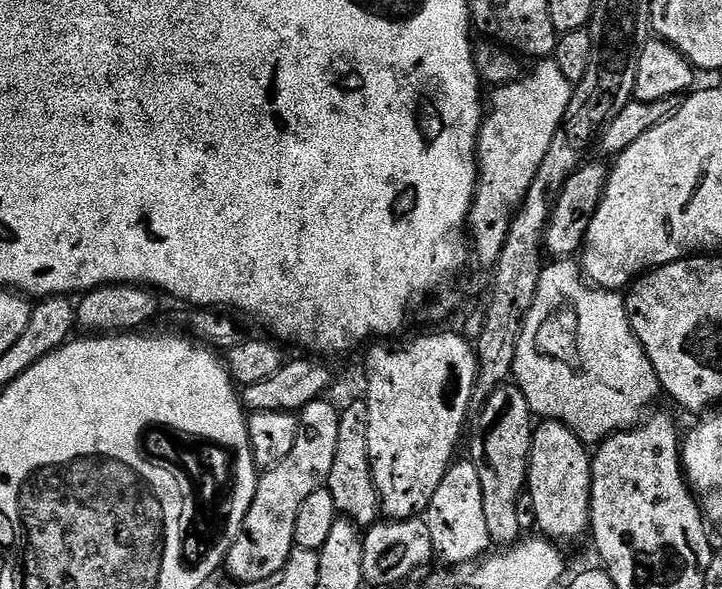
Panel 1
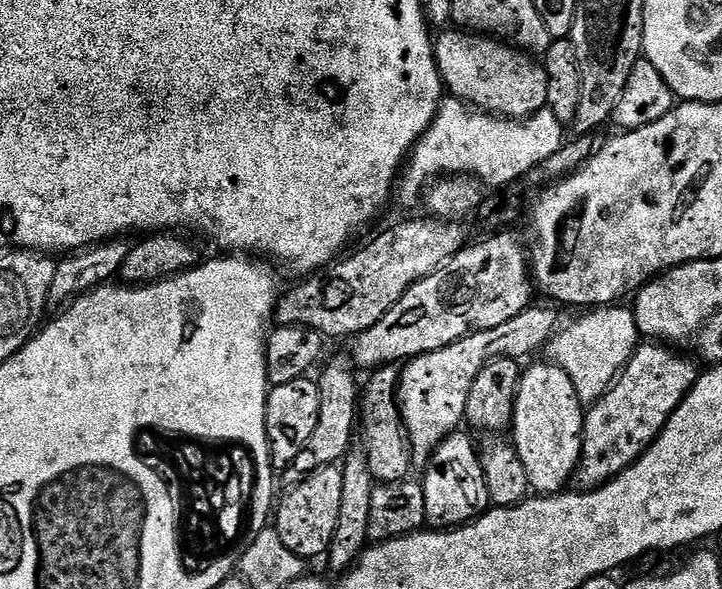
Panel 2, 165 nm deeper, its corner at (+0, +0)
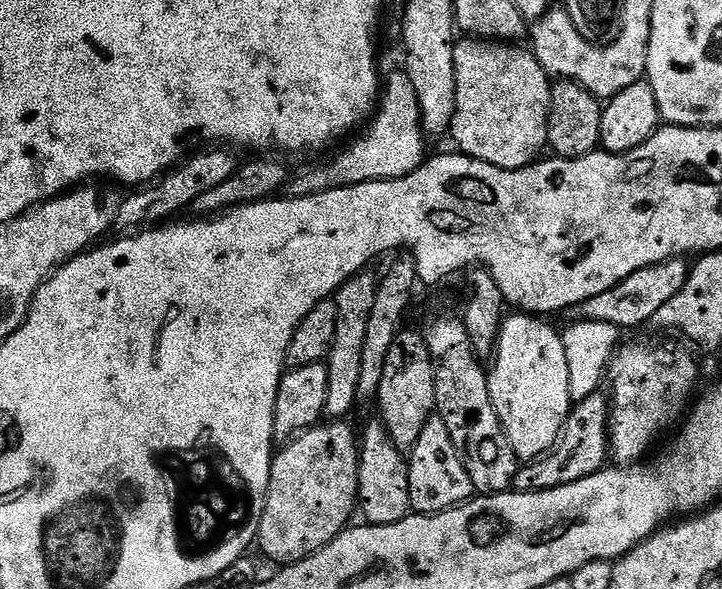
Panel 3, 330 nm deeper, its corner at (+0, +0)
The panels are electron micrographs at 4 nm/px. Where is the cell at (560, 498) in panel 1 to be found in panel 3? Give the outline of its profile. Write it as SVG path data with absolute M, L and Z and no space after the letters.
M515 314L509 315L504 323L500 325L500 331L496 337L496 351L494 359L490 364L490 371L488 372L488 389L490 390L490 398L494 402L494 410L498 410L498 418L502 422L502 426L506 430L506 434L510 438L510 446L514 446L516 451L516 459L520 462L531 462L538 460L542 456L547 456L552 451L552 447L560 439L560 431L566 422L568 413L572 411L574 403L572 395L570 394L570 366L566 366L566 346L564 345L563 335L559 331L555 332L550 325L547 324L547 319L541 318L536 314Z

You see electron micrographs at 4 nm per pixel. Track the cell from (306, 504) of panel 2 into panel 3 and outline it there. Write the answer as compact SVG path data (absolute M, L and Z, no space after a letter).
M321 422L299 436L287 441L284 448L275 453L270 470L270 486L266 490L266 506L262 510L262 522L258 526L258 548L261 548L276 566L297 564L313 556L331 542L339 532L349 527L348 520L357 511L358 466L360 449L358 436L348 422Z

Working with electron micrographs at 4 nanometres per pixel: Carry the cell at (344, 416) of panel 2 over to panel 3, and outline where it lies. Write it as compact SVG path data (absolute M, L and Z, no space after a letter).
M365 270L359 276L352 276L337 290L334 297L338 306L338 326L334 330L334 342L327 358L328 385L326 386L325 413L332 418L344 418L355 404L358 404L358 377L362 371L362 345L366 343L366 322L370 322L370 310L374 306L374 294L378 283L377 277Z

